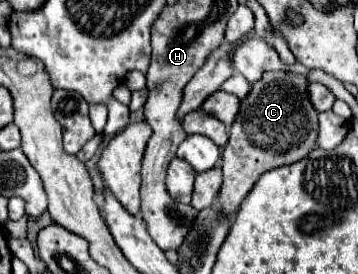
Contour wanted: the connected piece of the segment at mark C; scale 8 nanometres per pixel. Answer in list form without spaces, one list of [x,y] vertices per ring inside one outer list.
[[[271,72],[251,84],[249,94],[241,100],[239,116],[229,128],[229,142],[223,150],[223,186],[219,192],[219,212],[223,216],[237,212],[263,172],[299,162],[317,146],[319,112],[309,100],[307,84],[307,80],[287,80],[287,72]]]

